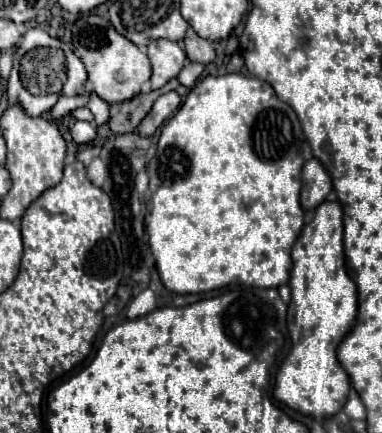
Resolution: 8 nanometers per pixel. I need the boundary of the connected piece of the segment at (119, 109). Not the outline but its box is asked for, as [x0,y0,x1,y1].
[109,80,179,134]

